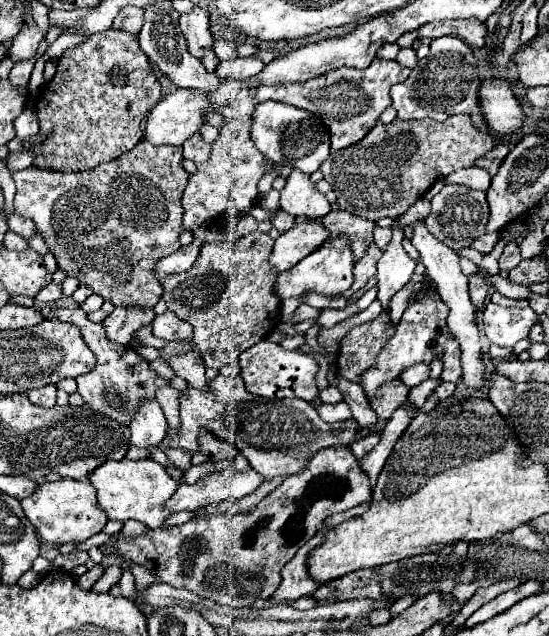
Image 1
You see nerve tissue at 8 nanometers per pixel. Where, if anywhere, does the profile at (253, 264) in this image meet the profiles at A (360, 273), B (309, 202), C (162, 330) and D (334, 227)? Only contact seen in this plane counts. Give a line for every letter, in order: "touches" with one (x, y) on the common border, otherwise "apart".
A: apart
B: apart
C: touches (184, 321)
D: apart

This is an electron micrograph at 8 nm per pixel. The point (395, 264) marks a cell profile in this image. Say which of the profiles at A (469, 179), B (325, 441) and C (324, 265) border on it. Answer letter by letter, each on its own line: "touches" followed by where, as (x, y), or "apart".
A: apart
B: apart
C: apart

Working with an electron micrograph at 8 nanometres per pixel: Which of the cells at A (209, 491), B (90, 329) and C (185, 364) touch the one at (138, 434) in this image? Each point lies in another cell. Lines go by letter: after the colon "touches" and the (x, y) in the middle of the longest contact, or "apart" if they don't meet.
A: apart
B: touches (138, 409)
C: apart

